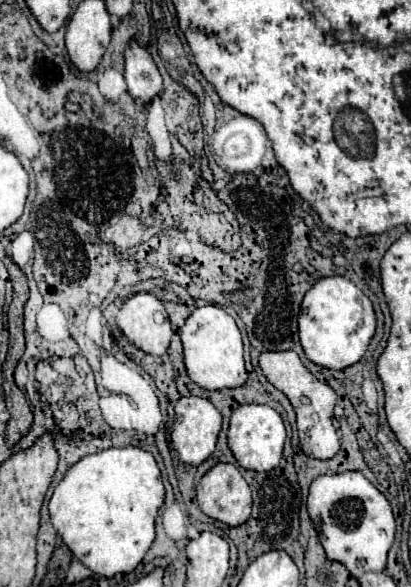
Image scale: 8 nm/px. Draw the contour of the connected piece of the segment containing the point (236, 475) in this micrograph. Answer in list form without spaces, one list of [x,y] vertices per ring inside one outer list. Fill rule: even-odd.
[[[220,462],[208,470],[196,488],[196,496],[202,512],[222,524],[240,526],[250,518],[250,486],[234,464]]]

